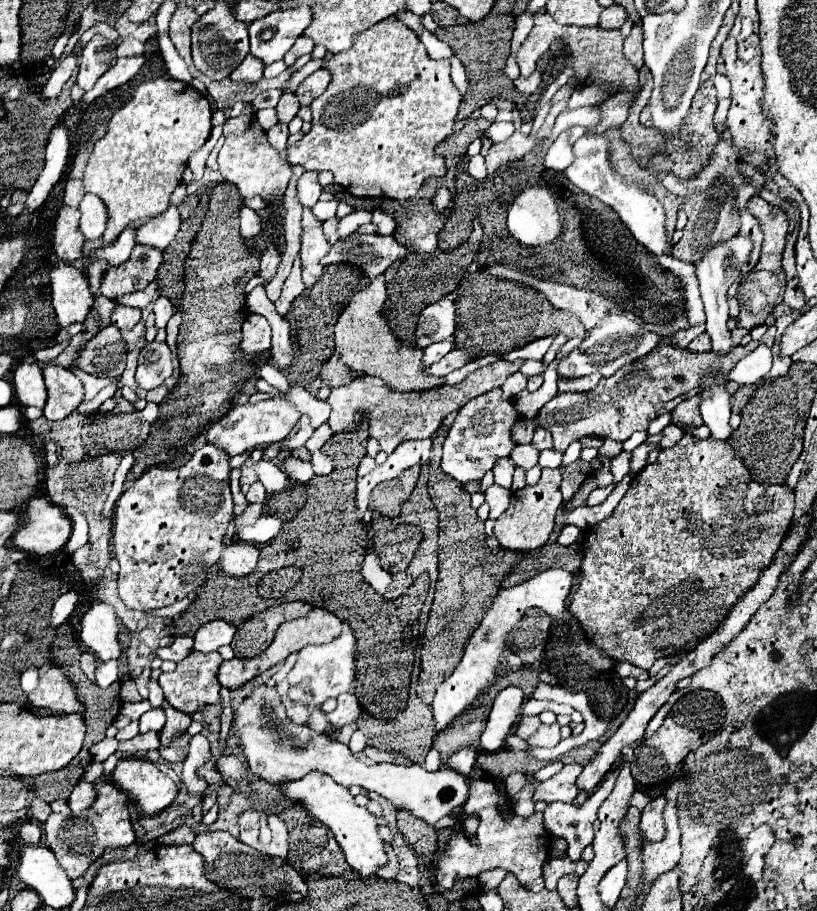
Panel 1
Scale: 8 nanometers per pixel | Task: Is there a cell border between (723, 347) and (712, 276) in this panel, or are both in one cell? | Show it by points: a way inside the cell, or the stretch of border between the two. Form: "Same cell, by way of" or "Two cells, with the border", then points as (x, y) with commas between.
Same cell, by way of (717, 336)

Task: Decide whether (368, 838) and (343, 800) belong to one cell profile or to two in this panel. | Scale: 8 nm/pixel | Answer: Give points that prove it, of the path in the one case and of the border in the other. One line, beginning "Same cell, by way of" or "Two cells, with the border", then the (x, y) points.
Same cell, by way of (353, 819)

